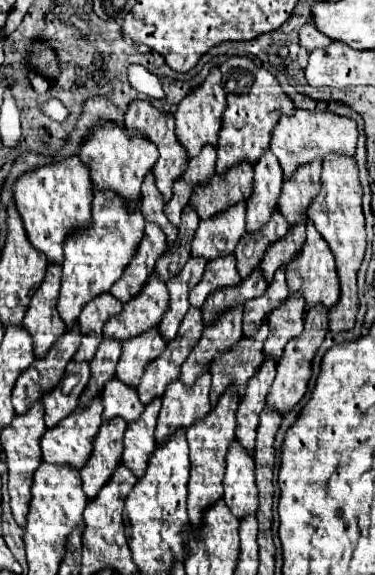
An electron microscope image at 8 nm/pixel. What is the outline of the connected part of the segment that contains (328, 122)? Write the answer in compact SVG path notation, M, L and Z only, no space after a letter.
M298 108L292 116L286 116L286 114L280 116L276 128L272 130L270 150L280 160L284 176L290 176L296 170L296 166L300 166L304 162L312 162L316 158L324 160L326 154L330 154L330 152L354 154L356 138L358 138L358 128L352 118L338 116L332 112L310 112L310 110Z

